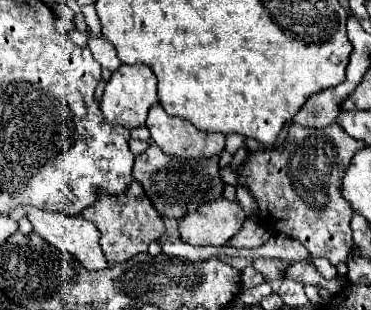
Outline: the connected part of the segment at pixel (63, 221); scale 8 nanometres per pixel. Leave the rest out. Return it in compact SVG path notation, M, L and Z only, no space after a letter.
M26 207L26 211L28 211L28 219L34 227L34 233L44 237L48 243L56 245L60 251L64 251L64 253L72 255L74 259L78 259L84 269L102 271L102 269L110 267L110 263L108 263L108 259L106 259L106 255L104 255L104 251L98 243L98 229L90 221L82 219L80 215L68 217L64 213L50 213L50 211L34 209L34 207Z

